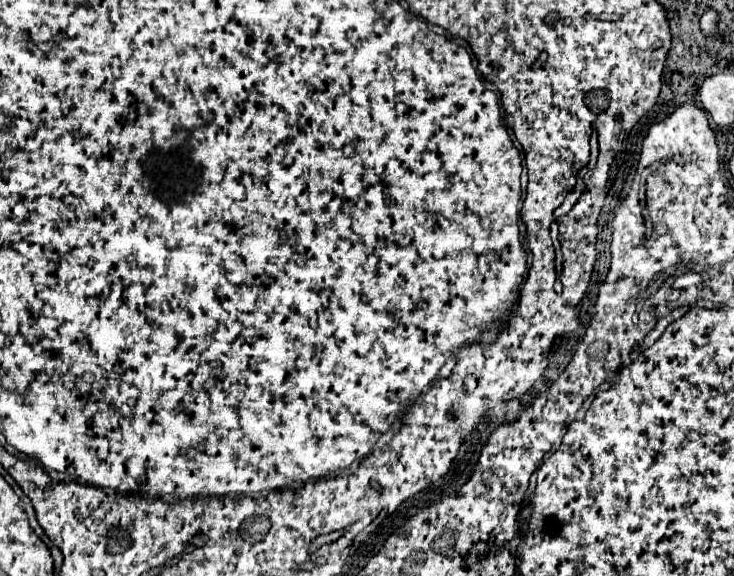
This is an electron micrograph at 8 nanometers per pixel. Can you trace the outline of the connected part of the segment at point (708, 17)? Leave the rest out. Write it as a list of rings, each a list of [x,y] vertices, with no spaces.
[[[706,8],[704,16],[702,16],[702,30],[704,30],[708,36],[712,36],[712,34],[718,32],[718,28],[716,28],[716,18],[718,18],[718,14],[716,14],[712,8]]]

